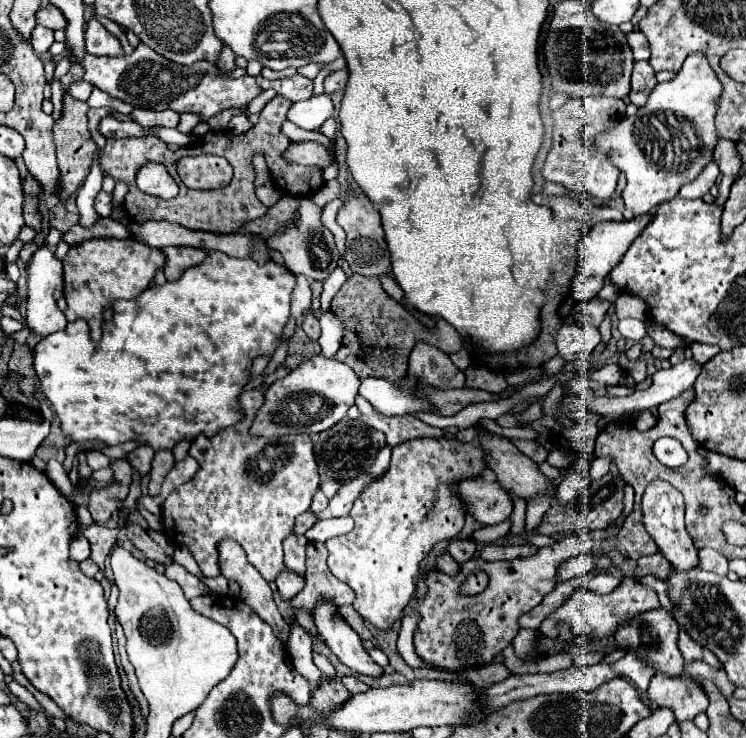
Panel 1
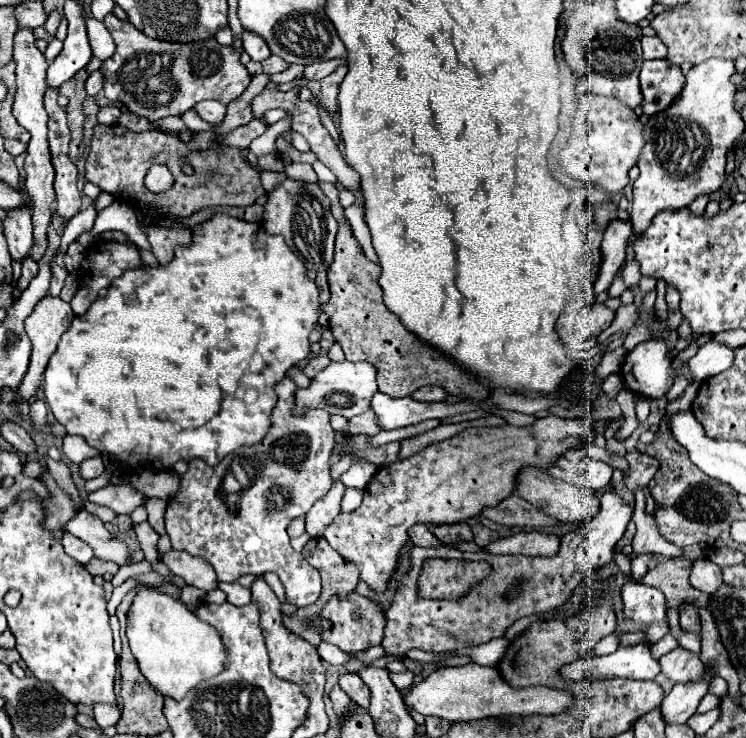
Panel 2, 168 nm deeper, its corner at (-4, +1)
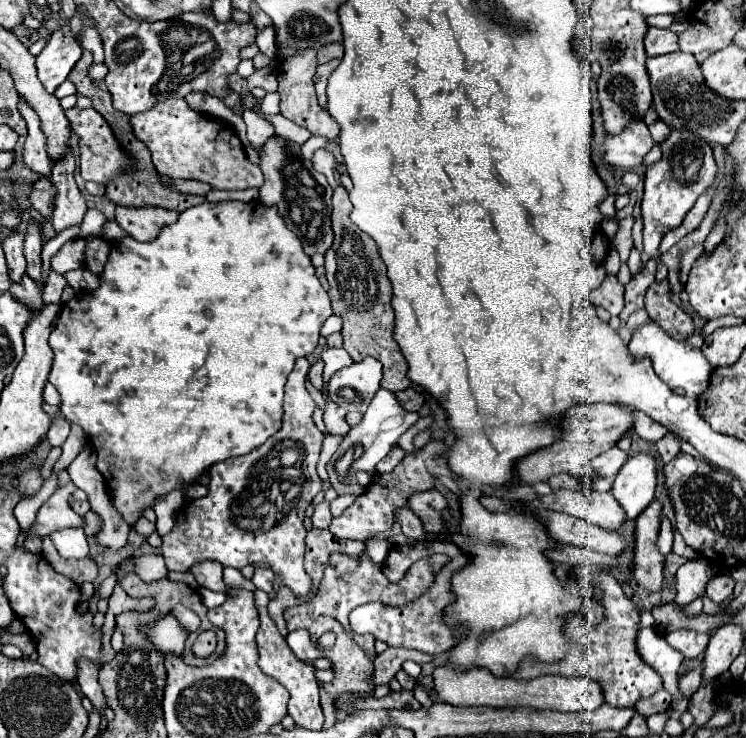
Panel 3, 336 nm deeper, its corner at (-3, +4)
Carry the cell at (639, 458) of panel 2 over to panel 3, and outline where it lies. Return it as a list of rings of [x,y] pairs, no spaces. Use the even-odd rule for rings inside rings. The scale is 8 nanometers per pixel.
[[[667,433],[661,441],[657,441],[653,447],[655,447],[655,451],[659,453],[659,457],[663,457],[663,463],[667,465],[673,457],[677,457],[681,451],[679,451],[679,439],[673,435],[673,439],[671,439],[671,435],[673,433]]]

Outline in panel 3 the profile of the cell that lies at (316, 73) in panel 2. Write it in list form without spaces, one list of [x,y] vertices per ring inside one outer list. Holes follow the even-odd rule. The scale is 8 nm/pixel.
[[[335,43],[335,45],[325,45],[317,51],[317,61],[319,63],[327,63],[331,59],[341,59],[343,57],[343,45]]]

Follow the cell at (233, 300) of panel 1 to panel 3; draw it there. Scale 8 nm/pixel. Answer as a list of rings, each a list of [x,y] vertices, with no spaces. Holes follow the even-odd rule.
[[[259,201],[203,203],[183,211],[177,223],[163,227],[153,243],[141,243],[133,237],[111,243],[109,261],[103,275],[99,275],[99,281],[99,289],[77,293],[69,303],[63,305],[57,325],[49,337],[55,353],[49,383],[61,393],[61,413],[65,419],[73,425],[79,425],[91,439],[91,445],[97,451],[97,467],[107,481],[113,505],[119,509],[119,513],[123,513],[123,519],[133,525],[141,517],[141,511],[153,505],[157,495],[177,489],[179,481],[193,483],[201,473],[223,459],[249,453],[251,449],[263,445],[281,427],[283,387],[287,375],[291,373],[297,357],[307,357],[313,353],[319,341],[319,327],[329,315],[333,315],[333,311],[329,295],[315,277],[315,267],[303,253],[295,233],[285,227],[275,209],[267,209]]]

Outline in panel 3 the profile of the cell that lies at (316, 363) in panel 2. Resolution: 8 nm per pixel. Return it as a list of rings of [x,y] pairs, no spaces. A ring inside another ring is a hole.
[[[319,359],[317,363],[311,365],[311,371],[309,371],[309,381],[315,389],[323,389],[323,361]]]

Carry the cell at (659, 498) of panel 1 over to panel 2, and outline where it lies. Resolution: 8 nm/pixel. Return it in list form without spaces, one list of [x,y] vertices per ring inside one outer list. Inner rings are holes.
[[[706,558],[694,560],[692,574],[690,574],[690,584],[696,590],[706,592],[706,594],[712,594],[712,592],[716,592],[716,588],[720,588],[722,582],[724,582],[722,580],[722,572],[720,572],[720,568],[716,564],[712,564]]]

